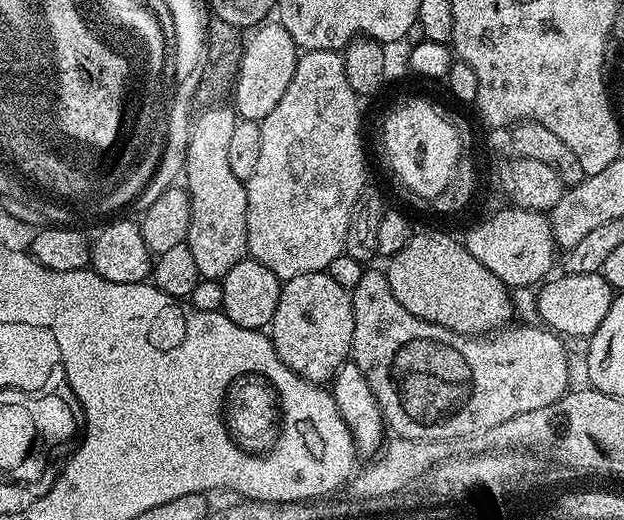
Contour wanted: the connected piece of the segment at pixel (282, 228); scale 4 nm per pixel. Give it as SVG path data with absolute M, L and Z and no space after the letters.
M308 50L300 53L299 63L293 72L293 80L289 80L289 88L285 88L285 96L281 96L277 108L269 112L259 123L261 128L261 156L257 159L257 172L245 184L247 188L247 248L250 257L256 258L269 272L273 272L280 280L293 276L301 276L318 270L326 271L337 256L345 252L345 236L349 236L349 220L353 216L353 208L357 204L359 194L368 185L367 154L363 151L363 118L359 115L360 95L355 93L349 84L347 69L343 63L344 55L333 50Z

